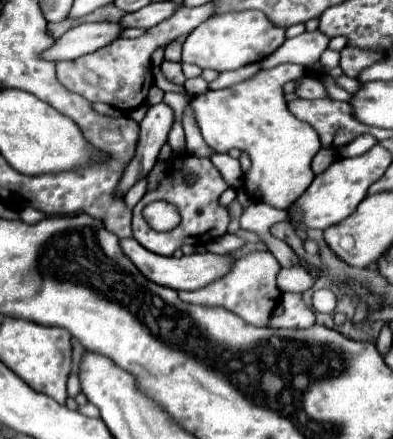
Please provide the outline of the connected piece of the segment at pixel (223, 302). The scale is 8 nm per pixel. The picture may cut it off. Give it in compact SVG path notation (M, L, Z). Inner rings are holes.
M253 251L247 253L243 257L239 257L233 265L231 271L227 275L223 275L219 281L209 283L207 287L199 289L199 291L181 291L179 297L185 303L193 303L193 305L219 305L225 307L229 311L233 311L235 315L239 315L241 319L245 319L251 325L257 327L265 327L267 319L271 317L275 305L281 299L281 291L275 283L275 277L279 273L279 263L273 257L271 251Z

